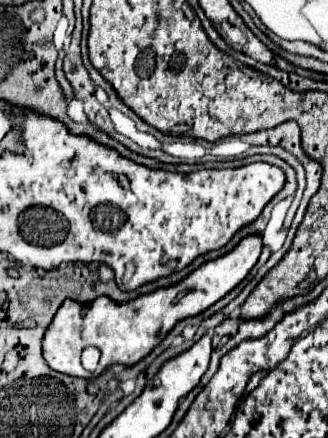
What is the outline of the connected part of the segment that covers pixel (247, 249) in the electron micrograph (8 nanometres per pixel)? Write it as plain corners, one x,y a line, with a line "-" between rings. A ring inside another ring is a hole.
254,233
254,235
246,235
230,253
202,263
186,279
170,287
160,287
152,293
140,295
128,303
116,303
110,301
110,297
98,297
82,305
78,301
66,299
58,309
58,313
54,315
44,337
46,363
54,371
74,377
84,377
84,379
98,377
112,363
122,363
122,365
138,363
166,337
166,333
174,327
176,321
202,313
212,303
222,299
228,291
232,291
256,265
260,251
262,251
262,235
-
86,345
94,345
102,351
98,369
92,375
80,363
80,353

